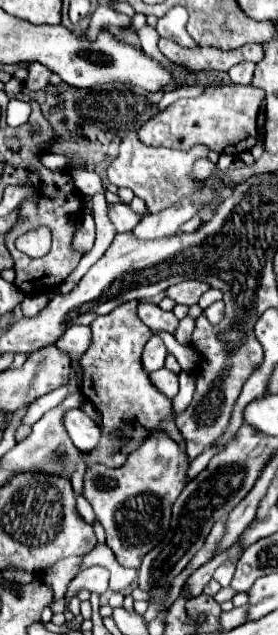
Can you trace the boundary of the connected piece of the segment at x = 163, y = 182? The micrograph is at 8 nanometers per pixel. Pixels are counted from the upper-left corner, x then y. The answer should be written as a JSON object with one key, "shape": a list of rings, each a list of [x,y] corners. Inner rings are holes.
{"shape":[[[131,131],[123,137],[119,155],[111,161],[107,169],[107,177],[109,177],[109,183],[113,183],[115,187],[129,187],[137,197],[145,199],[147,209],[151,213],[159,213],[167,209],[167,205],[173,205],[175,201],[179,201],[179,197],[187,197],[191,189],[201,185],[189,179],[191,163],[193,163],[191,159],[207,157],[207,153],[209,149],[203,145],[195,145],[195,149],[191,149],[189,153],[167,149],[167,147],[149,147],[139,141],[135,131]]]}

